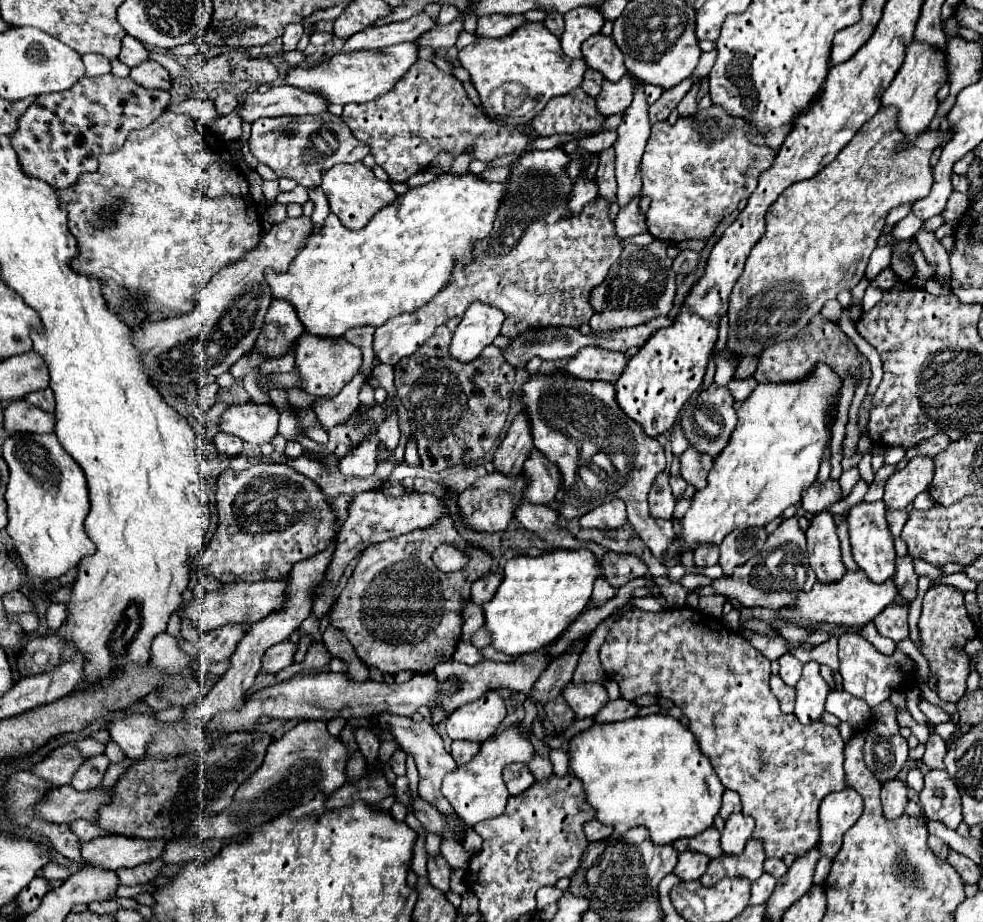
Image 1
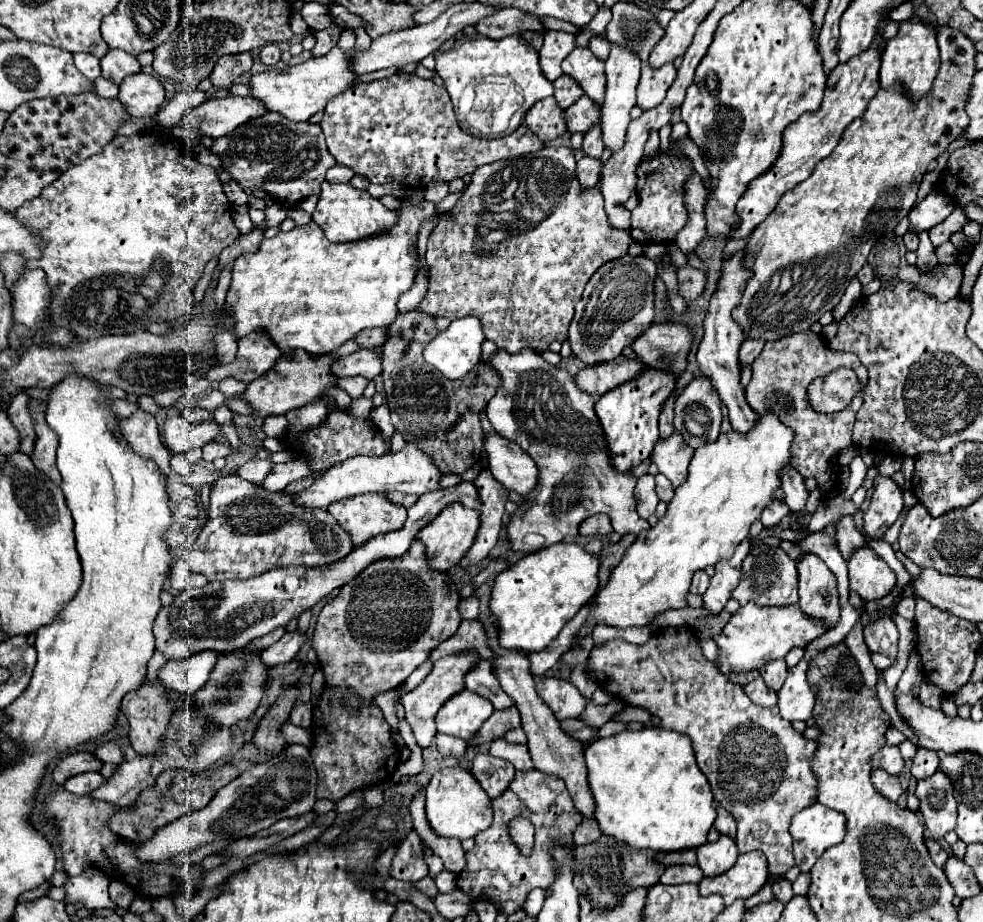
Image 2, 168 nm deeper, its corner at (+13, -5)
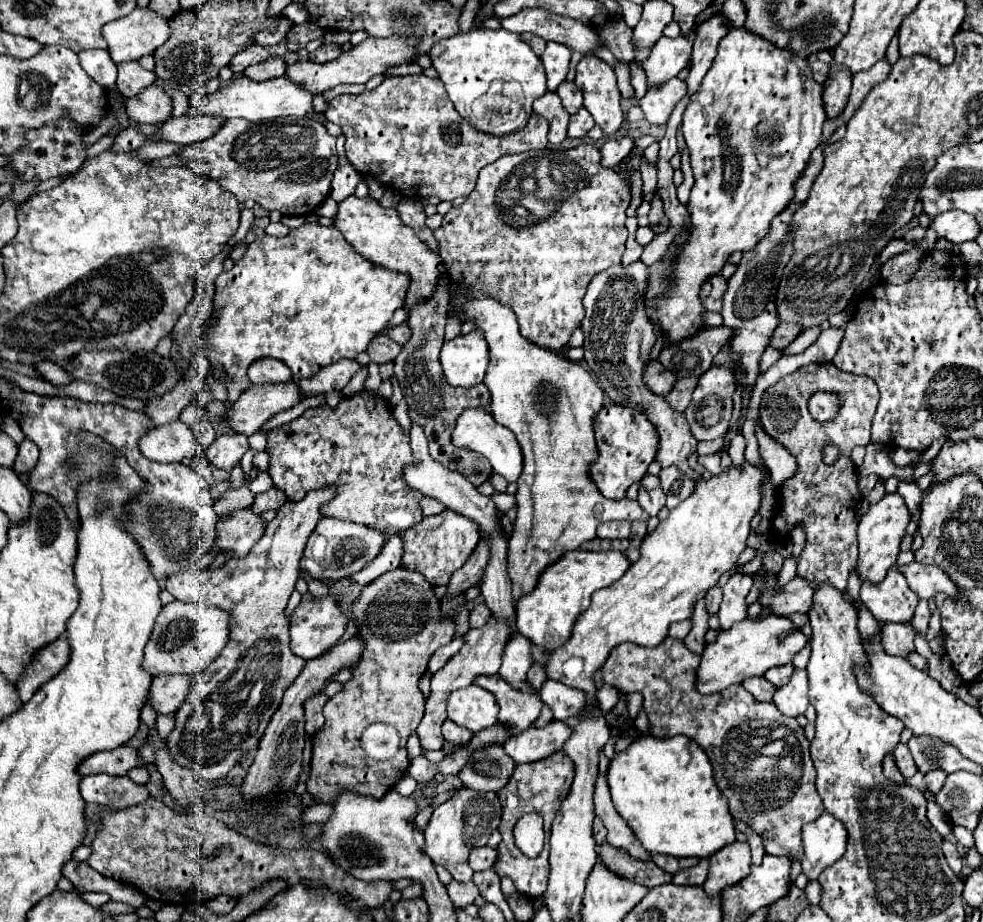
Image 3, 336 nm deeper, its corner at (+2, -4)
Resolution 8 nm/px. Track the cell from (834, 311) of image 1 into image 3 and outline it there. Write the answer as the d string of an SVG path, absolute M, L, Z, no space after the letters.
M812 327L812 329L806 329L800 333L800 337L796 337L796 341L792 341L786 349L784 349L784 355L792 355L792 353L802 353L808 345L816 343L818 337L820 337L822 329L820 327Z

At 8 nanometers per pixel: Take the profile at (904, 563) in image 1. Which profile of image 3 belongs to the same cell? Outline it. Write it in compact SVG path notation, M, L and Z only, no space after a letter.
M920 601L918 603L918 607L916 607L916 611L914 611L914 617L912 617L912 627L920 633L920 635L924 635L926 633L926 629L928 629L928 621L930 621L930 611L928 611L928 601Z

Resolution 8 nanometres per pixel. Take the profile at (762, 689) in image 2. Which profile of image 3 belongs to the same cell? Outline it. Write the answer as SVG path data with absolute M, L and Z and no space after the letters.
M764 677L748 679L748 681L744 681L742 685L744 685L744 689L750 691L758 701L772 701L774 691L776 691L776 687L774 687L768 679L764 679Z

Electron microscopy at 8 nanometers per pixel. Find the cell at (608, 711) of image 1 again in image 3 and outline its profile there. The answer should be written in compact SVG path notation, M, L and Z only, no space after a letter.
M552 721L542 729L530 727L518 735L508 737L504 749L516 763L534 763L562 751L568 737L572 737L572 727L564 721Z

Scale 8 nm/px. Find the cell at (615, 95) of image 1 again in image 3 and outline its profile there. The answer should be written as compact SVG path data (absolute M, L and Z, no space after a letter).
M582 107L578 113L574 113L574 115L570 117L568 137L584 137L592 127L594 127L594 119L592 119L592 115Z

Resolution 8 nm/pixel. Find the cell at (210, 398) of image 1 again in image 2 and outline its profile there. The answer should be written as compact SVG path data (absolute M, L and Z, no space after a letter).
M187 408L181 412L181 416L191 422L191 424L199 424L199 422L209 422L211 418L211 412L209 410L203 410L203 408Z

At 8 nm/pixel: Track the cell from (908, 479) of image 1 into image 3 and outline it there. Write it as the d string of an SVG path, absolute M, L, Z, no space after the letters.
M886 493L884 499L870 505L868 513L858 523L858 545L860 545L858 573L860 573L860 579L872 581L872 583L878 583L884 579L888 567L896 563L898 551L900 551L900 541L906 533L908 523L910 523L910 511L900 493Z

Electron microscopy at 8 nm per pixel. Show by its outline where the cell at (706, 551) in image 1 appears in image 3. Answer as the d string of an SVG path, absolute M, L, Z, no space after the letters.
M716 585L716 587L708 589L708 595L704 597L704 601L706 601L708 613L716 613L716 611L718 611L718 605L720 605L720 601L722 601L722 591L720 591L720 587Z

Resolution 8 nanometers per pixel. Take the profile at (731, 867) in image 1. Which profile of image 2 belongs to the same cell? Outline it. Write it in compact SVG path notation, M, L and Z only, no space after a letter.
M747 852L741 854L739 860L727 874L717 878L703 878L699 882L701 894L721 894L725 906L733 904L737 898L751 898L757 894L769 880L767 858L761 852Z

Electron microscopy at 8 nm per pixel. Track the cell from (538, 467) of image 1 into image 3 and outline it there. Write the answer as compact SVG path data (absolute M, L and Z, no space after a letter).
M466 409L456 423L456 429L452 433L452 443L458 447L466 447L472 449L476 453L482 453L484 457L488 457L492 469L496 473L500 473L508 483L518 481L522 469L524 469L524 457L520 453L520 445L514 437L512 431L508 431L508 427L500 425L494 421L494 417L490 413L486 413L484 409Z

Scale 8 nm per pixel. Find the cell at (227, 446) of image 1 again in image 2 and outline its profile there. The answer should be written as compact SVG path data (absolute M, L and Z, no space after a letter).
M209 442L203 446L203 460L215 460L215 458L225 458L231 452L227 444L221 442Z

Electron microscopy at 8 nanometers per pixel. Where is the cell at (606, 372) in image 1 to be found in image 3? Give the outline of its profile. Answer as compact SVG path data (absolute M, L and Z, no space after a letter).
M650 359L648 365L644 367L644 385L648 385L648 389L656 395L666 395L672 385L674 385L676 377L672 371L668 371L660 361Z

